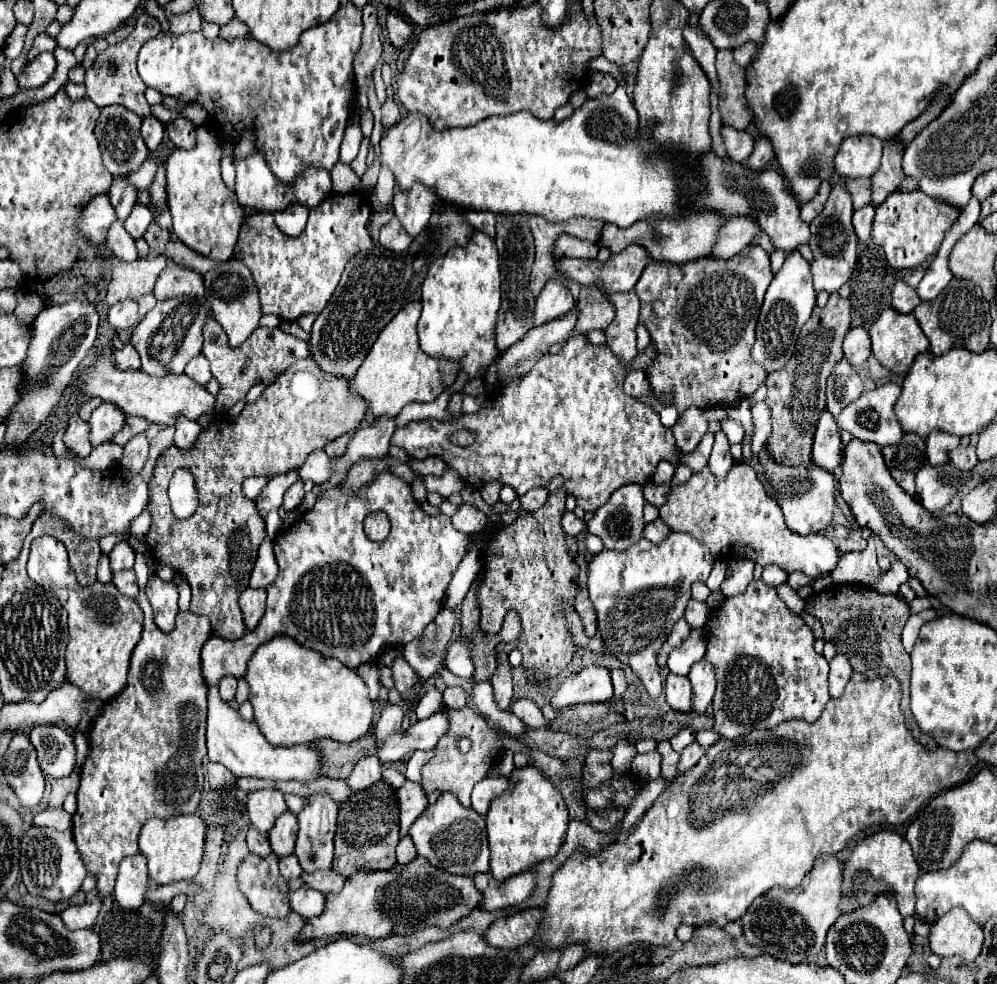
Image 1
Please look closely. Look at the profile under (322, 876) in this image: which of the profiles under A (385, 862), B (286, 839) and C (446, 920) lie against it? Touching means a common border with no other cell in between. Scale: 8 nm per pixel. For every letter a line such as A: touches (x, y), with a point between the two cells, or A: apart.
A: touches (339, 873)
B: apart
C: touches (339, 890)

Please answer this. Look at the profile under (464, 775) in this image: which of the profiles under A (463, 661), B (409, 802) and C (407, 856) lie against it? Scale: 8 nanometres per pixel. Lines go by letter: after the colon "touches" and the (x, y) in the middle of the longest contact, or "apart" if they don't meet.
A: apart
B: touches (423, 788)
C: apart

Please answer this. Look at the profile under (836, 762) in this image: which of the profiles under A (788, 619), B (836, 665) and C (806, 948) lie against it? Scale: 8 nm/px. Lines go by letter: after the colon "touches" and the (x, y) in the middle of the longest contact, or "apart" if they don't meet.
A: touches (780, 723)
B: touches (843, 692)
C: touches (793, 886)

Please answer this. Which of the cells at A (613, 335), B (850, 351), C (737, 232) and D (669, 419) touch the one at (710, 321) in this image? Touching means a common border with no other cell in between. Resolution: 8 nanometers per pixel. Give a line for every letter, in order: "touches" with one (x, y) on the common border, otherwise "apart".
A: touches (639, 303)
B: apart
C: touches (730, 257)
D: touches (677, 409)

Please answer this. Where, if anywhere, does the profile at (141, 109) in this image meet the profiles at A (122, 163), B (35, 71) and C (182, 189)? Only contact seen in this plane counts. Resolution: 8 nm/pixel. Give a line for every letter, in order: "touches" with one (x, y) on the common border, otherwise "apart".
A: touches (124, 108)
B: apart
C: apart

